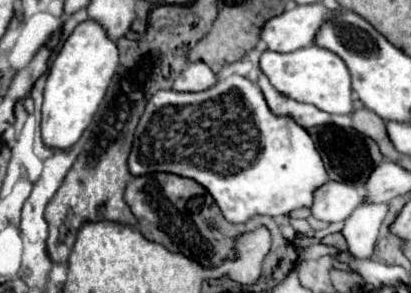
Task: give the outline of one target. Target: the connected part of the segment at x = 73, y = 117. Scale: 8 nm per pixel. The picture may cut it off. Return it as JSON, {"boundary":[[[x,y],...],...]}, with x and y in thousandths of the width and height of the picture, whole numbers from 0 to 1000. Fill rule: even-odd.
{"boundary":[[[207,68],[182,89],[173,123],[158,137],[148,171],[139,177],[109,287],[109,341],[105,341],[105,410],[100,451],[105,485],[134,505],[173,505],[202,457],[202,444],[226,410],[270,266],[280,259],[290,225],[290,164],[260,116],[260,102],[231,75]]]}

